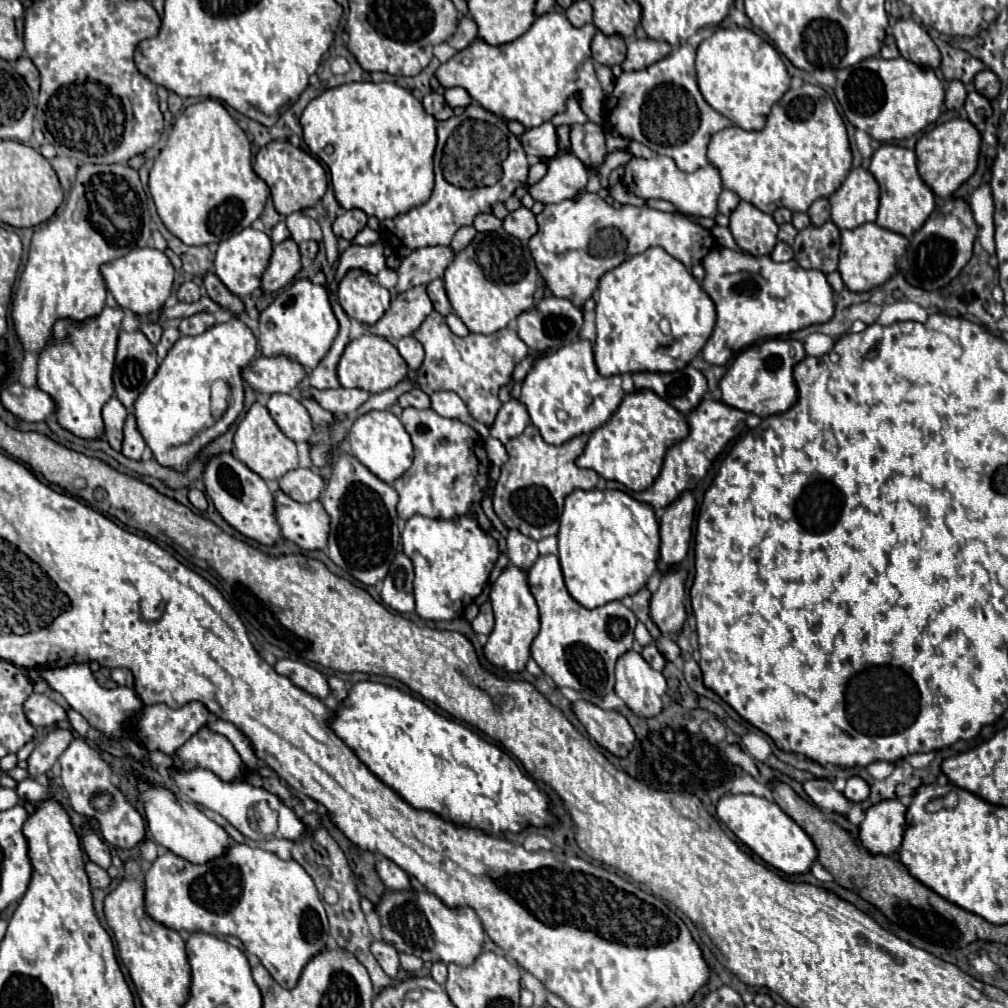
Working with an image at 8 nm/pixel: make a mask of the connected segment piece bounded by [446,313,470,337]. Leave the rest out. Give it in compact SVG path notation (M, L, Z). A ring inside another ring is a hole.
M450 313L450 315L448 315L446 323L448 323L448 327L450 327L458 337L466 337L466 335L470 333L470 331L468 331L468 327L462 323L462 319L460 319L458 315L454 315L454 313Z

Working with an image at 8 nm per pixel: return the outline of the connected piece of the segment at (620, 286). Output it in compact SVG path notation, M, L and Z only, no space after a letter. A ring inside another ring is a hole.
M650 247L648 251L626 259L600 279L596 295L596 341L594 361L598 373L622 375L622 373L672 373L684 369L706 345L716 323L714 303L706 291L698 285L694 275L662 247ZM666 321L670 331L662 331L660 323Z

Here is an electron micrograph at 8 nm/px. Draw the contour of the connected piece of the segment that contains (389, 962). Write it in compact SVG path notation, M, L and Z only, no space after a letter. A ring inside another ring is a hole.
M376 941L372 943L372 955L376 957L376 961L380 963L380 967L384 969L384 973L390 977L390 979L396 979L398 977L398 967L400 967L400 959L398 959L398 951L384 943L384 941Z

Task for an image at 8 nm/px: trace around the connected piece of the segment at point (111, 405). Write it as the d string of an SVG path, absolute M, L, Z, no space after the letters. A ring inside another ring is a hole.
M112 397L102 409L102 419L104 419L104 427L106 427L106 441L110 443L110 447L114 451L120 451L120 447L122 447L126 417L128 417L128 411L124 409L124 405L116 397Z

